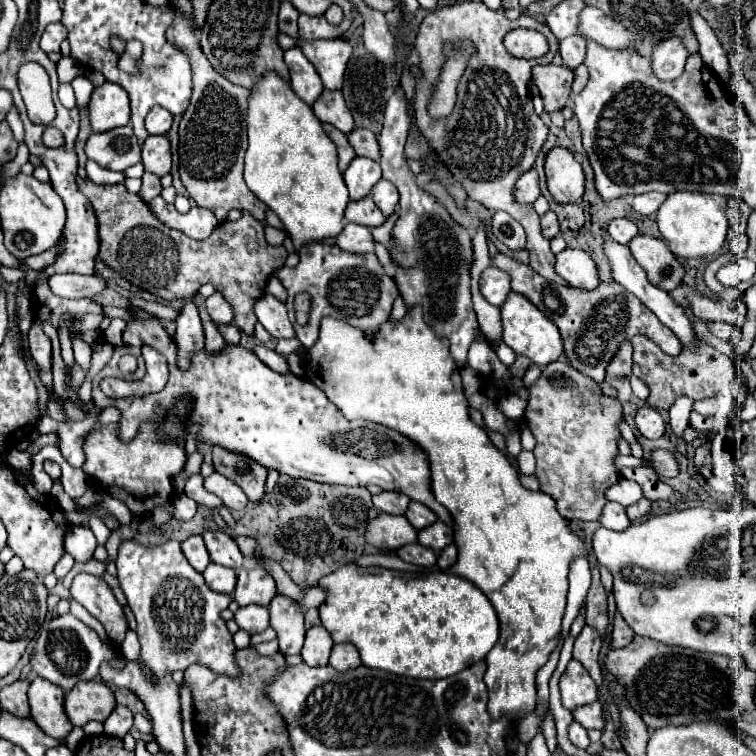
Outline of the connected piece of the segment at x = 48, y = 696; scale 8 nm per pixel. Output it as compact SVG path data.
M36 676L30 682L28 698L32 708L32 720L52 738L64 740L72 730L72 722L64 712L64 690Z

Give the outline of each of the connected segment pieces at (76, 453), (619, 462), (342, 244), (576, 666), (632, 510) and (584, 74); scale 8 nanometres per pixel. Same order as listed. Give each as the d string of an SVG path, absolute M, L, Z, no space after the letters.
M101 411L90 414L84 422L56 422L48 416L44 416L38 422L38 430L40 432L54 432L60 440L60 450L64 454L64 458L80 468L84 464L84 442L86 442L86 432L92 430L92 426L98 422Z
M618 454L614 458L616 472L620 472L624 466L640 466L640 464L642 464L642 458L634 458L634 456L622 456L622 454Z
M346 224L344 230L336 236L336 246L346 252L356 252L356 254L374 252L372 234L366 226L360 226L360 224Z
M578 660L568 662L566 672L560 678L560 694L562 694L562 704L568 710L576 710L578 706L590 704L598 698L594 680Z
M642 498L642 500L638 500L636 504L628 506L628 508L626 508L628 518L630 518L632 522L636 522L636 520L640 520L640 518L648 516L648 512L650 512L650 504L652 504L652 502L648 502L646 498Z
M582 64L582 66L578 66L578 68L574 70L574 74L576 74L576 78L574 78L574 84L572 84L572 92L574 92L574 94L578 94L578 92L586 86L589 74L584 64Z

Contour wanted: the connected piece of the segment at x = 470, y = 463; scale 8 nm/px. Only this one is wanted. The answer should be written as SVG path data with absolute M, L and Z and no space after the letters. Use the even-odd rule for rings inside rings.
M416 306L407 311L406 318L398 324L390 324L386 322L384 326L380 326L380 330L376 332L374 340L364 338L364 334L360 334L360 330L356 330L354 326L348 326L346 322L334 320L334 318L324 318L320 324L320 340L308 350L308 362L306 362L306 376L328 396L328 400L332 404L336 404L340 408L340 412L344 414L344 418L348 420L356 420L356 418L366 418L372 420L376 424L384 424L396 432L402 432L404 436L412 438L418 446L422 446L430 458L432 458L432 492L436 496L436 500L448 508L448 512L454 516L454 542L460 550L456 566L452 566L450 572L470 580L474 586L478 586L488 600L492 602L498 620L500 620L500 638L496 642L496 646L488 652L486 656L486 664L488 670L484 674L484 682L488 686L488 712L492 714L492 718L500 718L502 714L506 714L510 720L520 720L522 716L526 716L528 712L534 710L536 706L536 672L548 662L552 650L558 646L560 638L562 638L562 616L564 616L564 608L566 608L566 594L568 594L568 570L570 570L570 560L576 558L576 554L588 554L588 548L580 542L580 538L576 538L570 530L568 530L568 520L564 520L558 510L556 510L556 502L544 494L542 491L530 492L526 490L520 482L518 482L518 474L516 468L508 462L508 458L490 442L490 438L486 436L486 432L476 426L470 416L468 416L468 400L464 396L462 390L462 378L460 378L460 368L456 366L454 358L450 356L448 350L448 342L444 342L444 338L436 338L436 334L432 334L432 330L428 330L428 326L424 326L424 317L421 306Z

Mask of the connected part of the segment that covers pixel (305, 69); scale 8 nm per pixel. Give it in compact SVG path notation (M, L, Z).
M298 46L286 50L284 60L290 68L290 84L292 84L294 92L306 104L312 106L318 100L318 96L324 92L324 84L316 72L316 68L310 64L310 60L302 54L302 50Z

